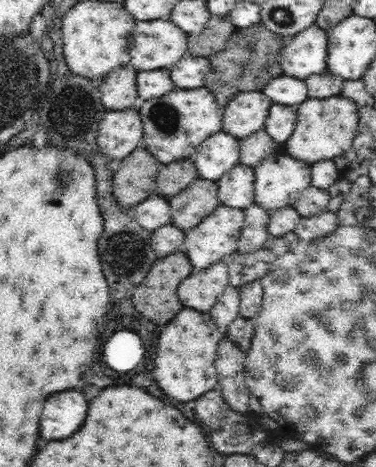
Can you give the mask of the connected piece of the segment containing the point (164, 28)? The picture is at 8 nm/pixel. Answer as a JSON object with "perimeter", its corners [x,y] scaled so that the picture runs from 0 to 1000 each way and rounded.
{"perimeter":[[[452,41],[362,45],[346,135],[364,154],[449,150],[497,116],[500,86]]]}

